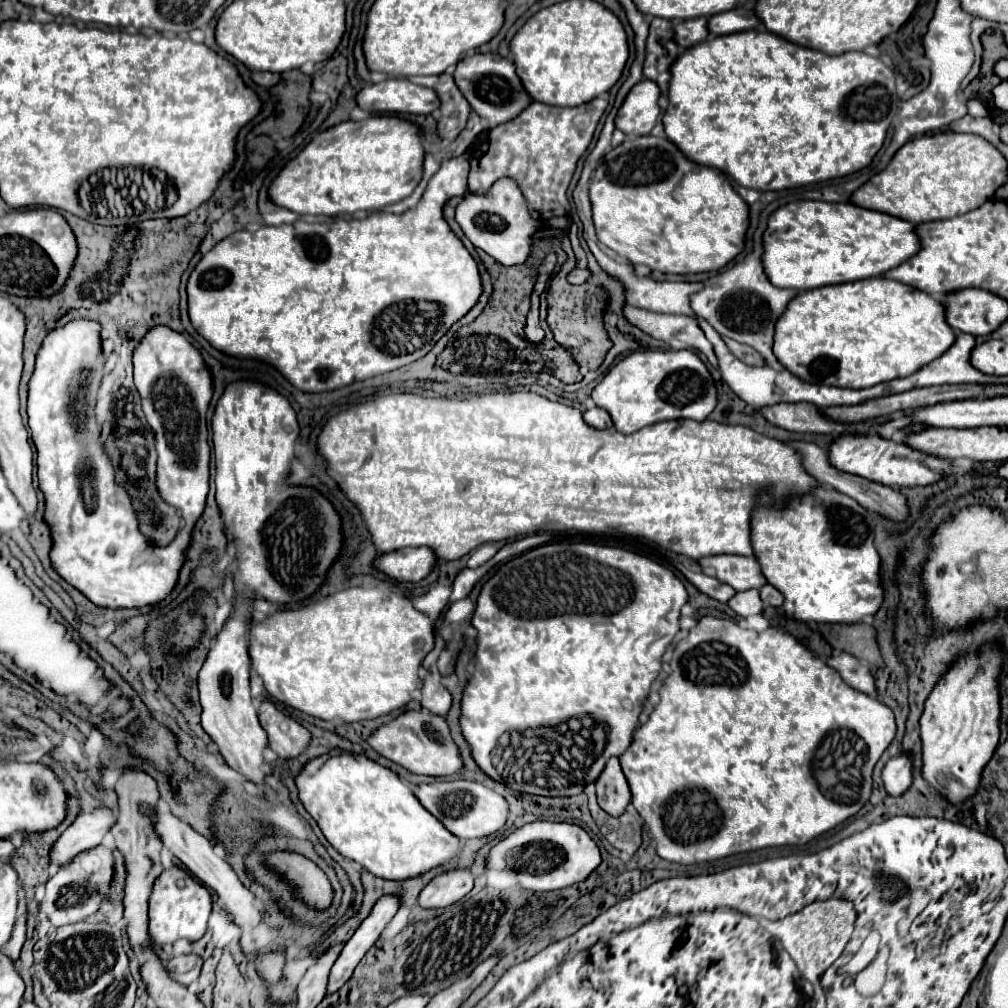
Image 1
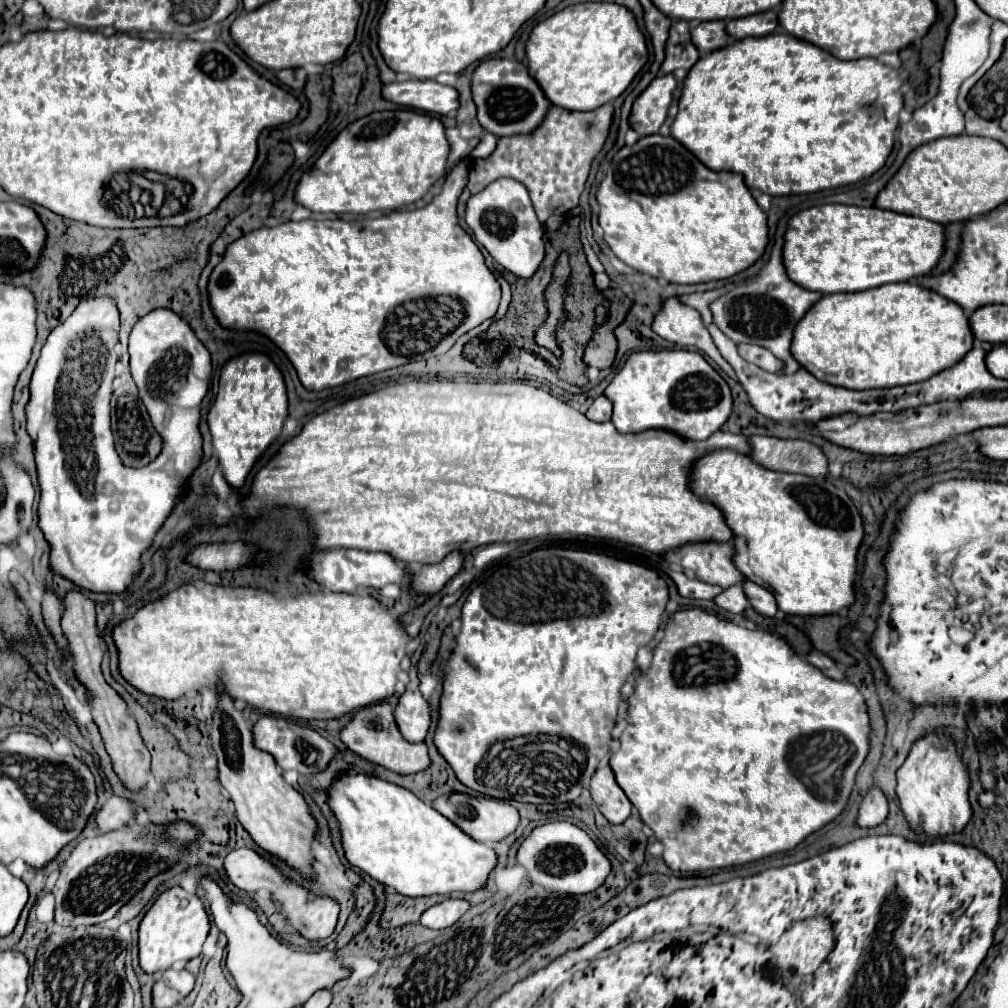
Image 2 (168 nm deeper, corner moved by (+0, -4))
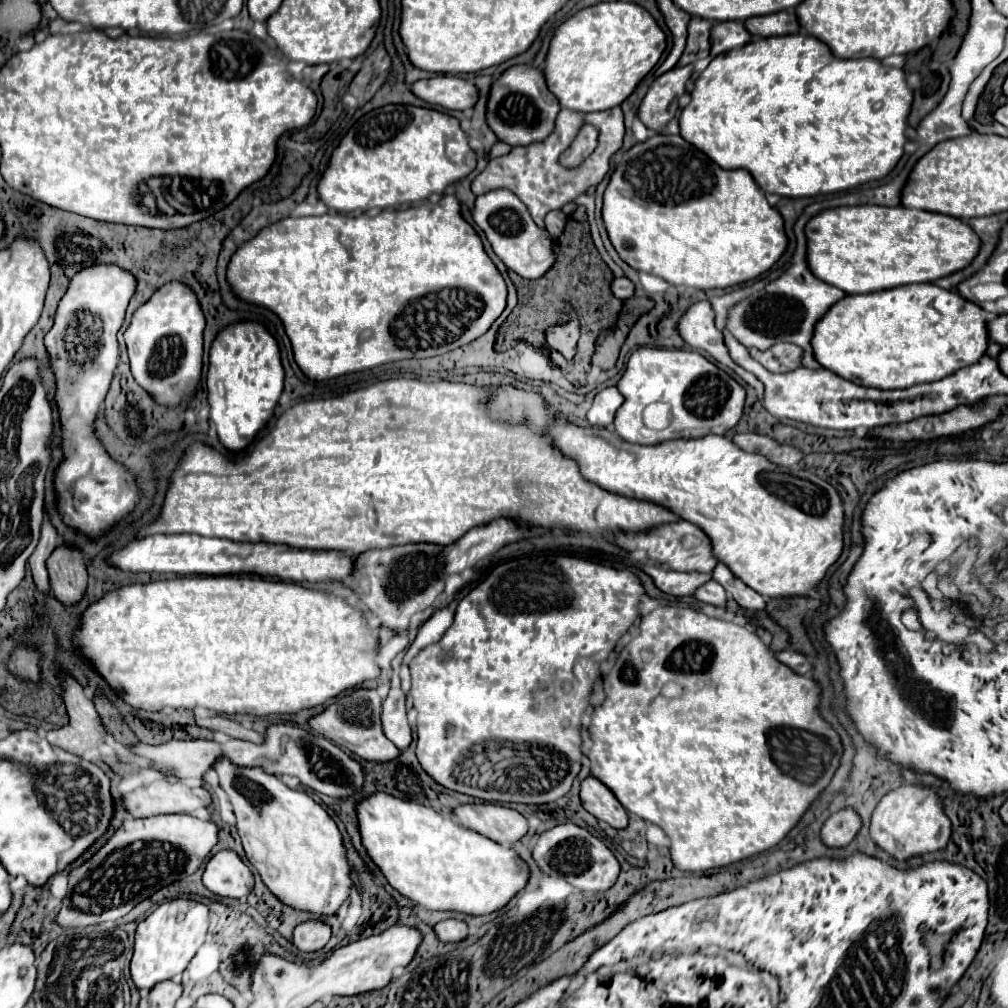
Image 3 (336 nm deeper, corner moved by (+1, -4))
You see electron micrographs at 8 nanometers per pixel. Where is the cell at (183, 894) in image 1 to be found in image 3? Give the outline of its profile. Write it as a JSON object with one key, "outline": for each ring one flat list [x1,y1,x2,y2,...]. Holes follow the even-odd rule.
{"outline":[[170,899,138,923,134,957,130,961,132,981,138,989,152,989,164,979,180,975,206,939,208,907,196,899]]}

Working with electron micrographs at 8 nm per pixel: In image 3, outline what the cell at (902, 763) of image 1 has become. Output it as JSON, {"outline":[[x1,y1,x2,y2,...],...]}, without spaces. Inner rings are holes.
{"outline":[[840,809,822,827,822,841,828,847,846,847,862,829,862,817,852,809]]}

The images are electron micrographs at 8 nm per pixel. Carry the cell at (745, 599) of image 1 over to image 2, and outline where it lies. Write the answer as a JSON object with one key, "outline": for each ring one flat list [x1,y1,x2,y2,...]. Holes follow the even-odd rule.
{"outline":[[733,585,731,589,723,589,719,593,719,597,715,597,713,601,715,601,715,605,719,605,721,609,725,609,729,613,743,613,745,607,749,605,747,597,739,585]]}

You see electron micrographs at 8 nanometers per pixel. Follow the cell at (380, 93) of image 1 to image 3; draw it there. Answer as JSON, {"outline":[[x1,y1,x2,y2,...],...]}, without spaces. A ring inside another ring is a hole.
{"outline":[[450,75,416,81,416,83,412,83,410,91,418,99,422,99,430,105,440,105,440,107,452,109,452,111,472,109,478,99,478,91,470,81,450,77]]}

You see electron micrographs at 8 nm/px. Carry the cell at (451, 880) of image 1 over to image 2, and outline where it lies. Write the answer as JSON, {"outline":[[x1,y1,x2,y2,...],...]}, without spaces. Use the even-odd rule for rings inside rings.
{"outline":[[447,899,431,909,427,909,421,915,421,925,429,927,429,929,447,929,451,925,455,925,461,915,469,909,469,903,463,899]]}

